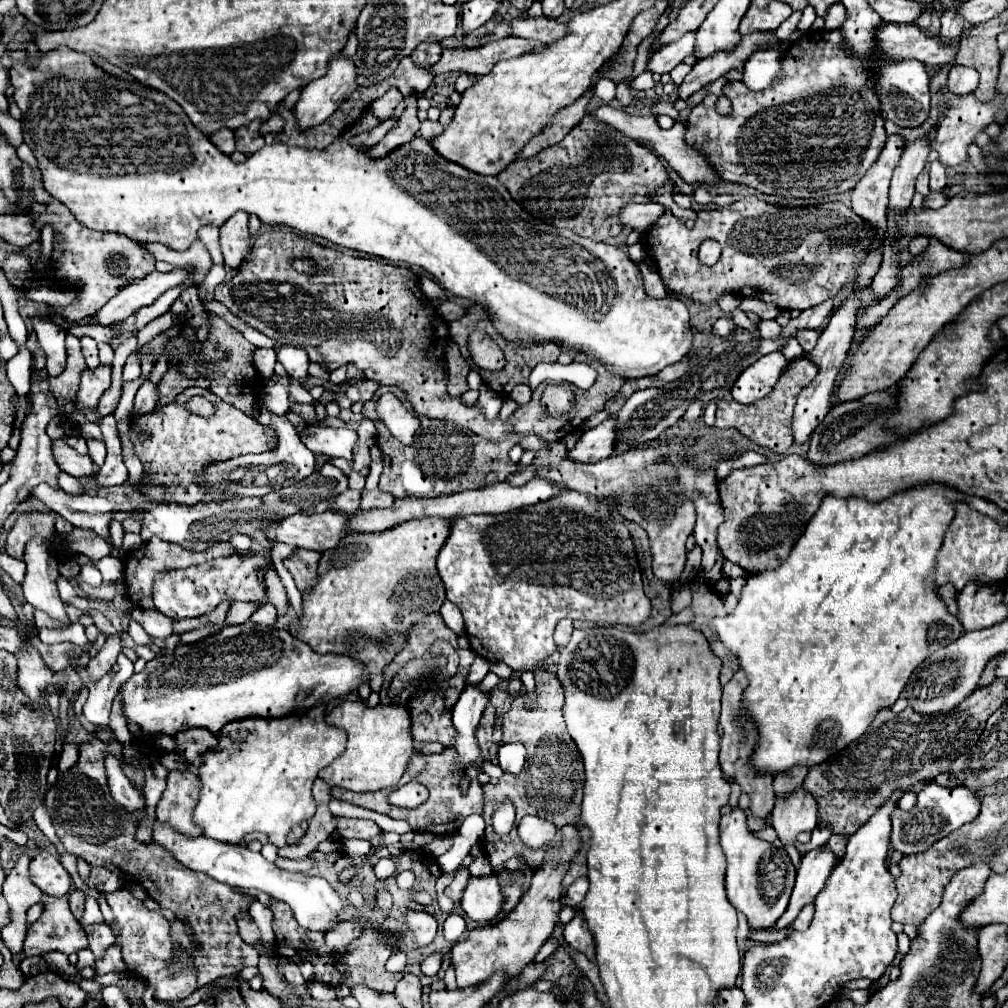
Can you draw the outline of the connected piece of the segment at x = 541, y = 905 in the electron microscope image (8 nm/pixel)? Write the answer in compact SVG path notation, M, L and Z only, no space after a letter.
M565 824L561 828L563 842L551 848L545 856L545 864L533 874L529 890L521 896L519 904L499 922L471 930L467 940L461 940L451 950L451 966L457 972L457 986L463 990L485 982L497 970L505 970L509 976L517 976L529 960L535 958L539 948L549 940L555 926L559 924L561 910L561 882L569 870L571 860L581 848L581 836L575 824Z

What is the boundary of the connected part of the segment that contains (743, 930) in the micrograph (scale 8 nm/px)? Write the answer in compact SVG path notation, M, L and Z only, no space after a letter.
M737 912L738 928L737 928L737 944L741 950L747 948L747 934L749 934L749 926L745 915Z

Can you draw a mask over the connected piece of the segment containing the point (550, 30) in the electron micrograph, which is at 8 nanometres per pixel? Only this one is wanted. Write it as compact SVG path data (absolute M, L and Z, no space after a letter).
M513 18L513 34L521 38L533 38L541 42L553 42L561 38L569 28L557 20L545 20L545 18Z

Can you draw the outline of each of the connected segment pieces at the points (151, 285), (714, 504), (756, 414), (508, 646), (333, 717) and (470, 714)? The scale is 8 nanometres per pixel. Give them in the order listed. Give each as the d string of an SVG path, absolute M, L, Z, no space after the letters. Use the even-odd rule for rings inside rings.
M183 268L173 270L169 274L153 272L147 278L139 280L139 282L133 282L127 288L123 288L115 298L111 298L101 310L97 310L93 314L93 320L101 326L119 324L127 316L135 314L139 308L151 306L163 292L177 286L185 278L189 278L189 272L185 272Z
M681 468L679 480L685 486L685 494L693 500L695 510L697 510L697 526L693 530L693 536L695 536L697 544L703 550L701 568L703 570L711 570L711 574L715 576L715 582L717 582L721 578L721 566L725 562L725 558L721 556L721 552L717 548L717 528L719 528L721 520L725 520L723 518L723 512L721 512L719 492L717 492L717 476L713 472L693 472L693 468Z
M797 358L789 362L785 372L781 374L775 388L761 400L753 404L739 404L735 400L719 400L717 402L717 428L737 428L743 436L751 438L755 444L773 450L775 454L785 454L787 448L793 444L791 436L791 418L793 406L799 392L817 376L817 366L807 358Z
M573 490L555 496L545 504L535 504L505 514L455 518L447 544L439 552L437 570L445 584L447 600L459 606L465 618L465 632L471 650L489 662L501 660L513 670L531 670L557 650L553 644L553 630L561 618L639 628L651 610L651 602L643 592L633 538L629 536L629 528L625 528L623 518L617 512L597 508L595 500ZM595 568L597 582L589 576L589 570Z
M343 702L327 714L327 724L343 728L349 740L347 750L333 764L323 768L319 778L331 786L341 786L353 792L375 792L397 786L409 758L415 754L407 706L377 704L375 708L369 708L365 702Z
M467 684L461 692L457 704L453 706L453 724L457 728L457 744L461 764L467 768L469 762L477 762L481 750L477 746L475 730L481 720L481 714L489 702L489 694L479 688L479 684Z

